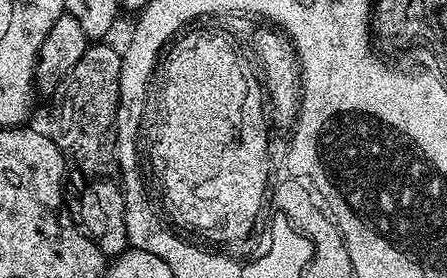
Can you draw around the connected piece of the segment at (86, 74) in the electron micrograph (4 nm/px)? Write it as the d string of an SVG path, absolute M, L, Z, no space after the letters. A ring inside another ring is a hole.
M95 41L85 49L85 53L81 57L81 61L77 61L77 65L73 65L73 69L63 78L59 84L59 90L54 96L55 102L55 131L53 130L53 138L55 144L61 149L64 160L68 164L71 163L79 170L79 175L83 178L83 192L79 195L79 215L77 211L77 219L81 224L82 230L97 245L97 249L101 249L104 257L118 257L128 250L127 230L125 229L125 201L123 200L123 184L119 173L119 156L117 154L117 116L119 113L119 78L121 77L121 65L123 64L122 54L118 50L114 51L110 47L110 42Z

